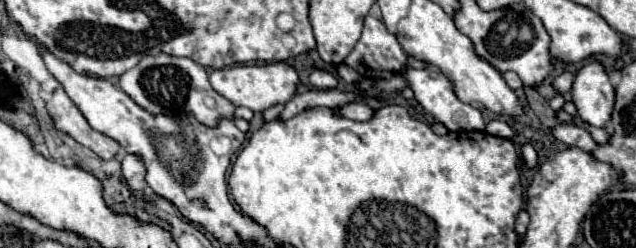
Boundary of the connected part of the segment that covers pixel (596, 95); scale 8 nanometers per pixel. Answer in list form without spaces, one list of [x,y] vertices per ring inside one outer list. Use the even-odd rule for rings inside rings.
[[[594,62],[578,72],[572,86],[572,102],[586,124],[606,126],[614,110],[614,88],[602,64]]]

